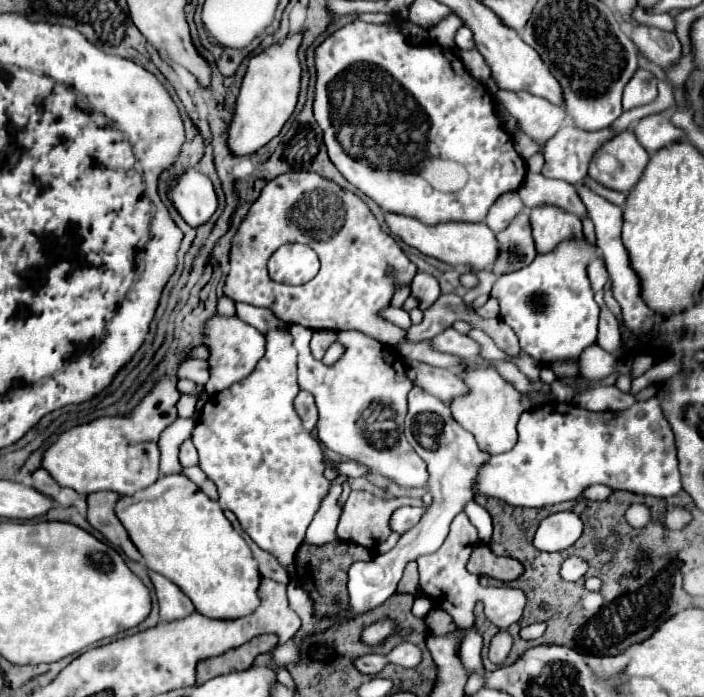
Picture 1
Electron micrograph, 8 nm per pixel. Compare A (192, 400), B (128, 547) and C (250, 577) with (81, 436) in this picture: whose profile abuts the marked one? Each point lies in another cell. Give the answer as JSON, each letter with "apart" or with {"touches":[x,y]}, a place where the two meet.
{"A":{"touches":[175,404]},"B":{"touches":[104,491]},"C":{"touches":[141,489]}}

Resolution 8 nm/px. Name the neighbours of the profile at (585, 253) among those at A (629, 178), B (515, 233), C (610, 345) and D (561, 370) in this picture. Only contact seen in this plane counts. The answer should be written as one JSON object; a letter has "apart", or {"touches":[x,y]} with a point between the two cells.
{"A":"apart","B":{"touches":[519,268]},"C":{"touches":[598,325]},"D":{"touches":[563,361]}}

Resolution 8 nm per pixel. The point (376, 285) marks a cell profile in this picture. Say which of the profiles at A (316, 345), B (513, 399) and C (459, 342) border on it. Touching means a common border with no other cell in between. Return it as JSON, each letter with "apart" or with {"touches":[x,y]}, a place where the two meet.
{"A":{"touches":[325,329]},"B":{"touches":[498,373]},"C":{"touches":[451,353]}}

